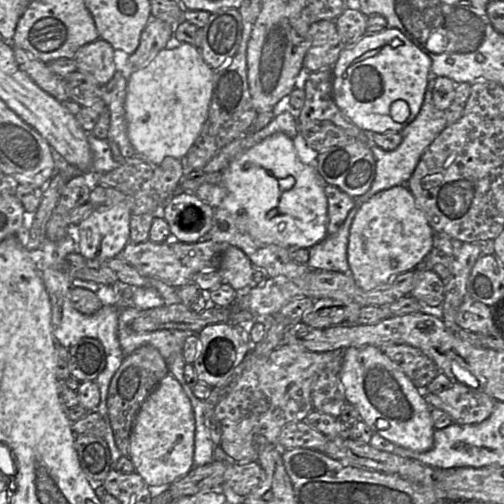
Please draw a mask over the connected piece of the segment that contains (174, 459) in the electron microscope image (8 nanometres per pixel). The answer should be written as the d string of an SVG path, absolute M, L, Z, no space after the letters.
M168 374L150 393L134 419L128 456L150 488L164 489L195 466L194 438L195 419L190 399L178 380Z

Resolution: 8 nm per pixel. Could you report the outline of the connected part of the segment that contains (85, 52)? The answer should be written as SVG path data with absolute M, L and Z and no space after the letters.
M100 38L81 46L73 59L77 71L91 75L102 86L112 79L116 71L114 49Z

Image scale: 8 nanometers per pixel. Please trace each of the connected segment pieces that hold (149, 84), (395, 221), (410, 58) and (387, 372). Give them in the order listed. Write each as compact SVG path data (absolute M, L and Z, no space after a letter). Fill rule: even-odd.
M189 43L160 50L149 63L131 73L127 80L125 118L127 133L135 155L151 165L166 157L184 159L207 119L213 92L214 70L203 60L199 49Z
M406 186L381 191L357 211L350 227L347 260L349 273L365 291L415 269L433 249L433 230Z
M386 27L378 33L366 33L355 44L348 45L332 67L334 100L341 111L367 133L401 133L417 117L421 109L429 73L432 72L431 65L431 58L397 28ZM397 100L407 102L410 109L409 117L401 123L394 121L390 115L391 105Z
M349 347L343 351L338 374L345 391L345 400L354 405L360 419L384 439L417 452L425 452L434 444L431 407L424 391L418 389L403 371L378 347Z

